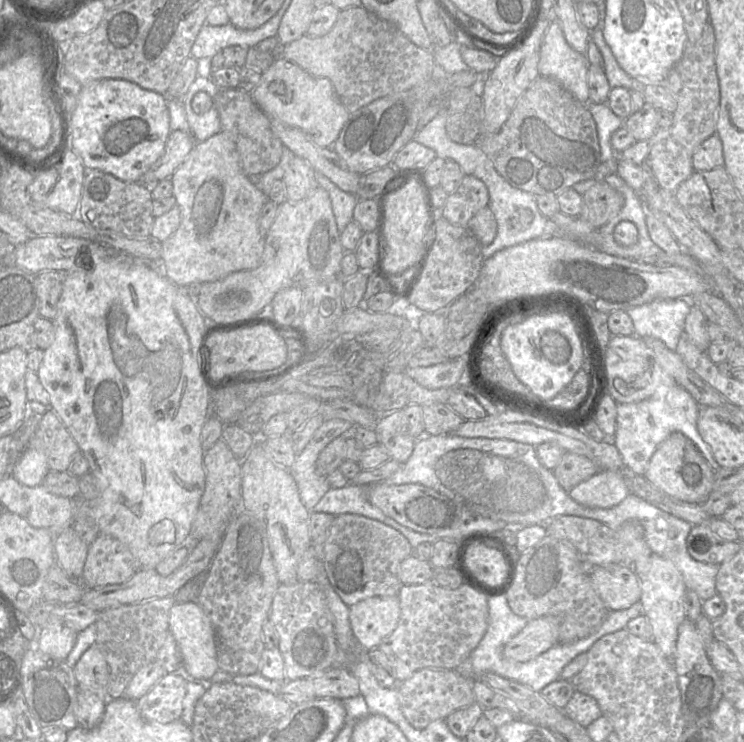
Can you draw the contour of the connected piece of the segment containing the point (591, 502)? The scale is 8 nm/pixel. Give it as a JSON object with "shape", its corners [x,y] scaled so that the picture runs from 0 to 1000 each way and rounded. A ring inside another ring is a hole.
{"shape":[[[806,632],[792,646],[763,662],[777,678],[798,685],[820,685],[839,674],[847,660],[840,650],[839,633]]]}

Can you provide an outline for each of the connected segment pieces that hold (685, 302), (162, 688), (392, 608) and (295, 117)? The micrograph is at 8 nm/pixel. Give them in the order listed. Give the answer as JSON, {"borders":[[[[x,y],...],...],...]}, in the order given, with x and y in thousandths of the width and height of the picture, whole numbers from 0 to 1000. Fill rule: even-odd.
{"borders":[[[[925,403],[882,404],[841,422],[849,430],[852,453],[882,456],[909,472],[929,412]]],[[[246,906],[222,908],[194,938],[184,943],[191,968],[198,973],[228,974],[246,960],[253,914]]],[[[534,802],[501,803],[470,818],[474,857],[488,876],[509,873],[511,867],[534,845],[539,830]]],[[[371,77],[364,89],[351,100],[345,116],[336,125],[345,142],[366,160],[411,179],[426,197],[445,199],[458,174],[469,160],[470,152],[458,139],[446,112],[435,105],[417,101],[406,92],[378,77]]]]}

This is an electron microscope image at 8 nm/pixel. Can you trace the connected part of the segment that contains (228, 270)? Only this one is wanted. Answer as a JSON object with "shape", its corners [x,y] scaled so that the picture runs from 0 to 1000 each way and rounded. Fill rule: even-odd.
{"shape":[[[297,177],[272,191],[263,191],[228,243],[233,265],[242,280],[243,299],[238,310],[218,326],[215,360],[219,369],[239,387],[269,387],[273,381],[296,377],[315,367],[344,363],[355,340],[348,290],[360,267],[327,233],[312,183]]]}

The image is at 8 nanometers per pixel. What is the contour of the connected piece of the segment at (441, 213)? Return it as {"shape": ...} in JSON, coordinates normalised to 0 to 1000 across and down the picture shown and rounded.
{"shape":[[[625,237],[613,259],[603,261],[598,276],[589,283],[589,292],[616,305],[628,301],[647,282],[656,278],[657,260],[651,245],[636,237]]]}

